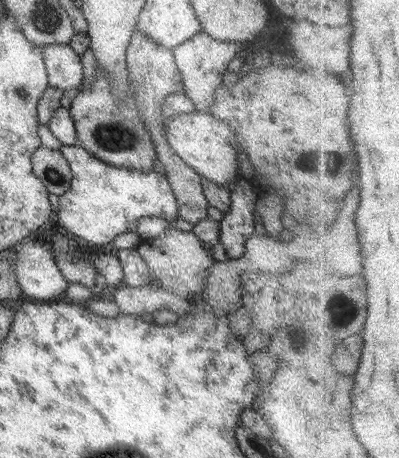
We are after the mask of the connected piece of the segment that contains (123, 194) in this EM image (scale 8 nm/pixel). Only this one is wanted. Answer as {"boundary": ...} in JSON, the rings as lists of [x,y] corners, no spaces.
{"boundary":[[[79,144],[62,145],[59,151],[71,168],[72,180],[70,188],[59,196],[54,222],[81,242],[100,249],[116,236],[136,231],[141,218],[158,217],[172,224],[178,220],[179,206],[165,174],[110,166],[88,154]]]}

